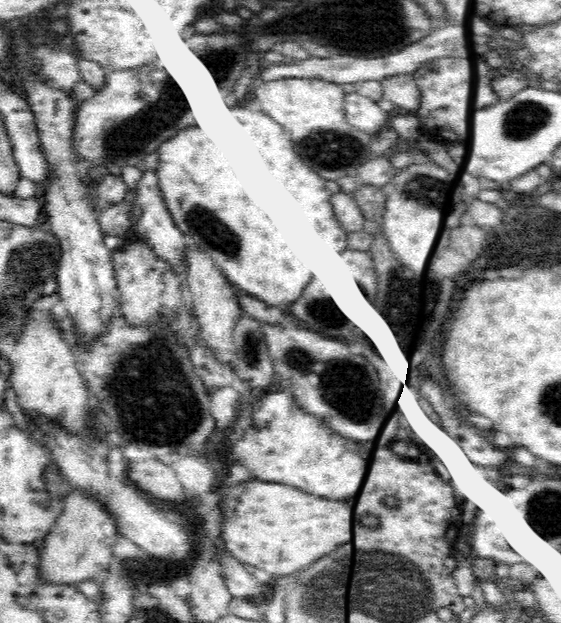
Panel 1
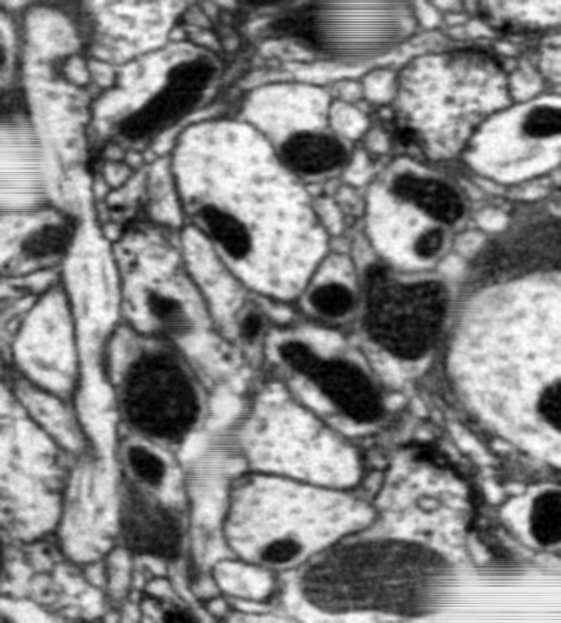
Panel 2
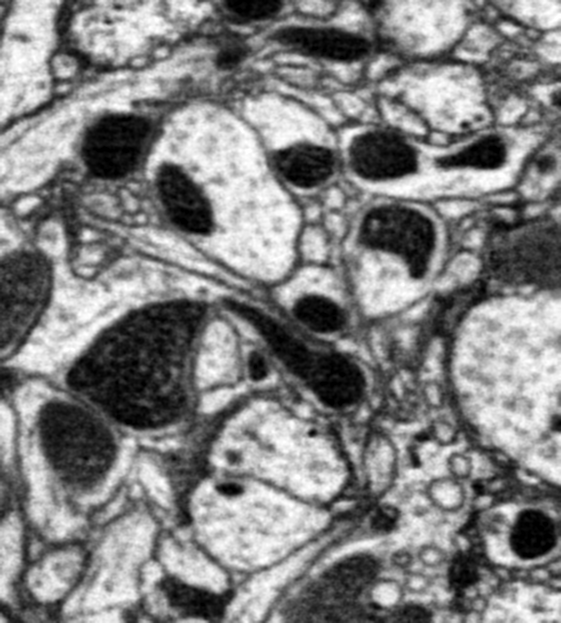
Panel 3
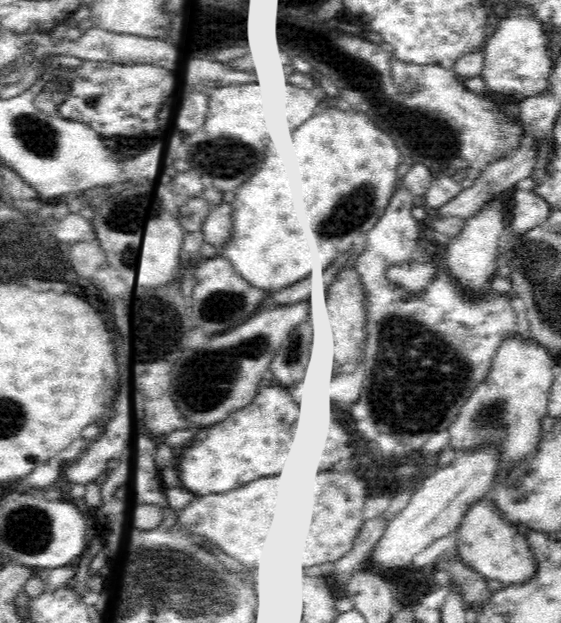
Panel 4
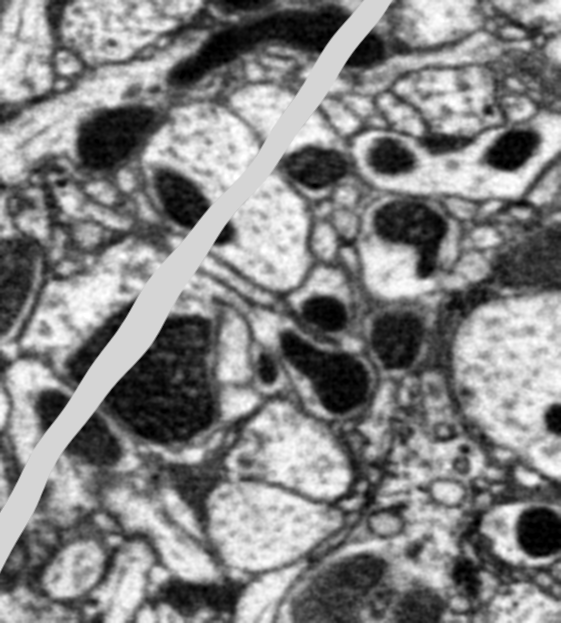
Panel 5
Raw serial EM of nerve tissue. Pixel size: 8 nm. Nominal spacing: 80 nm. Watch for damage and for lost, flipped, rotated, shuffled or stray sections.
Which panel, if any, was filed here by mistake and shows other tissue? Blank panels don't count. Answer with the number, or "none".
none

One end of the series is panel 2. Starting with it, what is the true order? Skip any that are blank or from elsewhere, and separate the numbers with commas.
2, 1, 4, 5, 3

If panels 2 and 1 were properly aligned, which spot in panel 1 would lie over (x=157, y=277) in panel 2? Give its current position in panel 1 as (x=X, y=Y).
(x=154, y=285)

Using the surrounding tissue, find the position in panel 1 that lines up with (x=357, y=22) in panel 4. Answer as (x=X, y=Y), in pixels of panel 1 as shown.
(x=214, y=16)

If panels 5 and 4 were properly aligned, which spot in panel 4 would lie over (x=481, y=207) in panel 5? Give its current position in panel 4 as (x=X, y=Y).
(x=81, y=203)

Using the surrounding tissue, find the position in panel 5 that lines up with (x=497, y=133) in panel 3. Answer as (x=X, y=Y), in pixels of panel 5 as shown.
(x=505, y=138)

